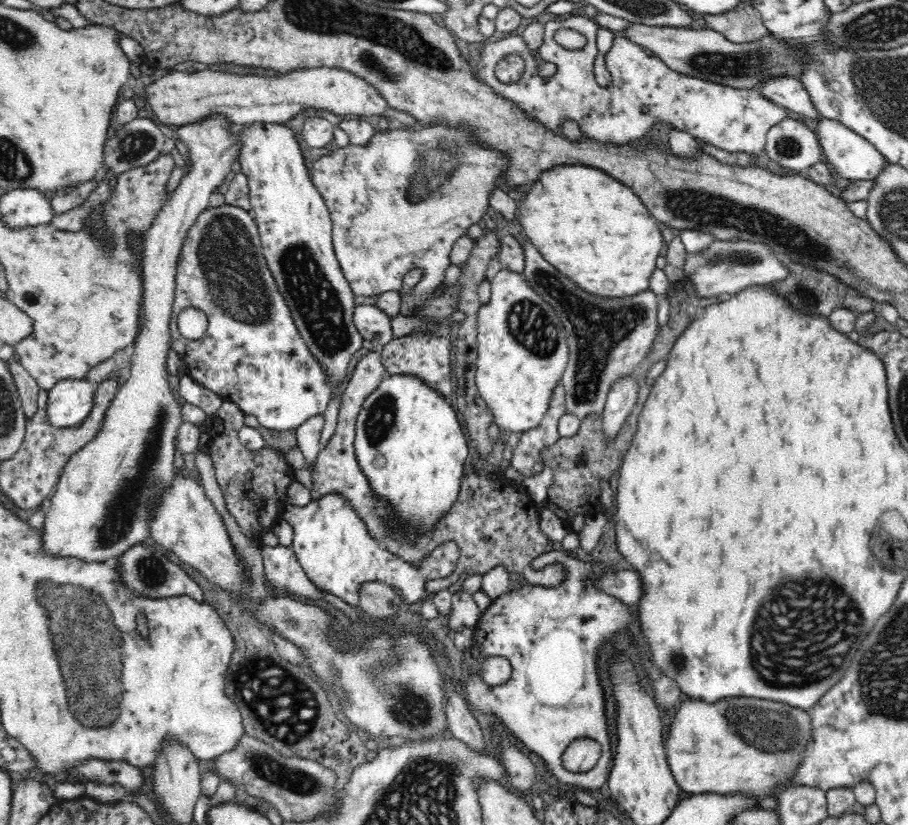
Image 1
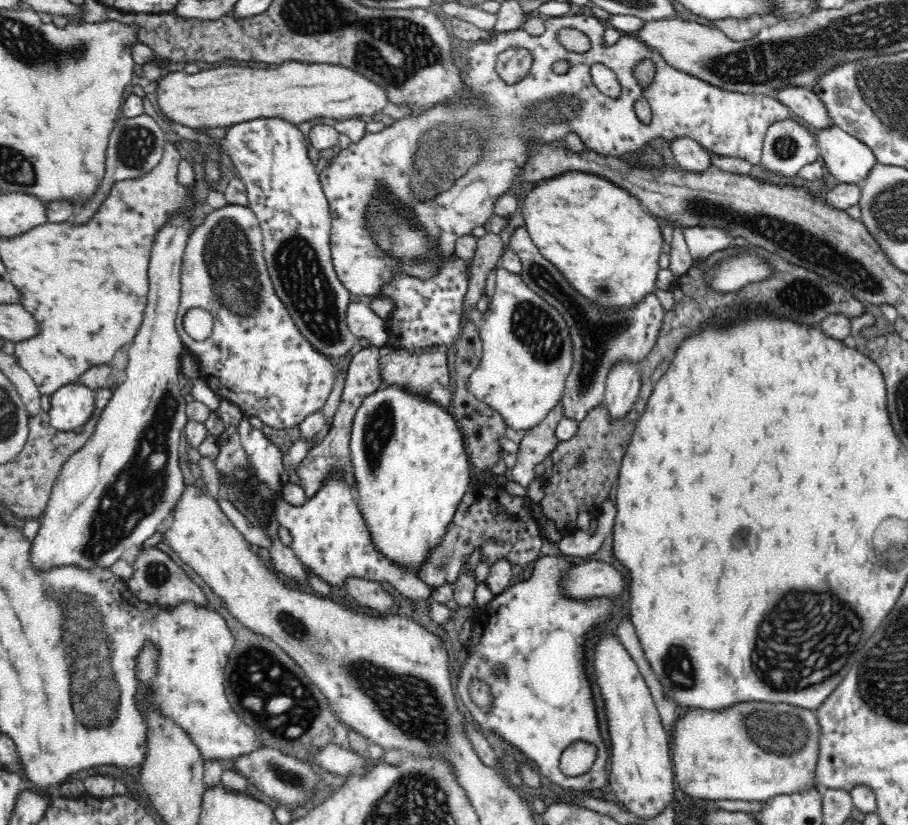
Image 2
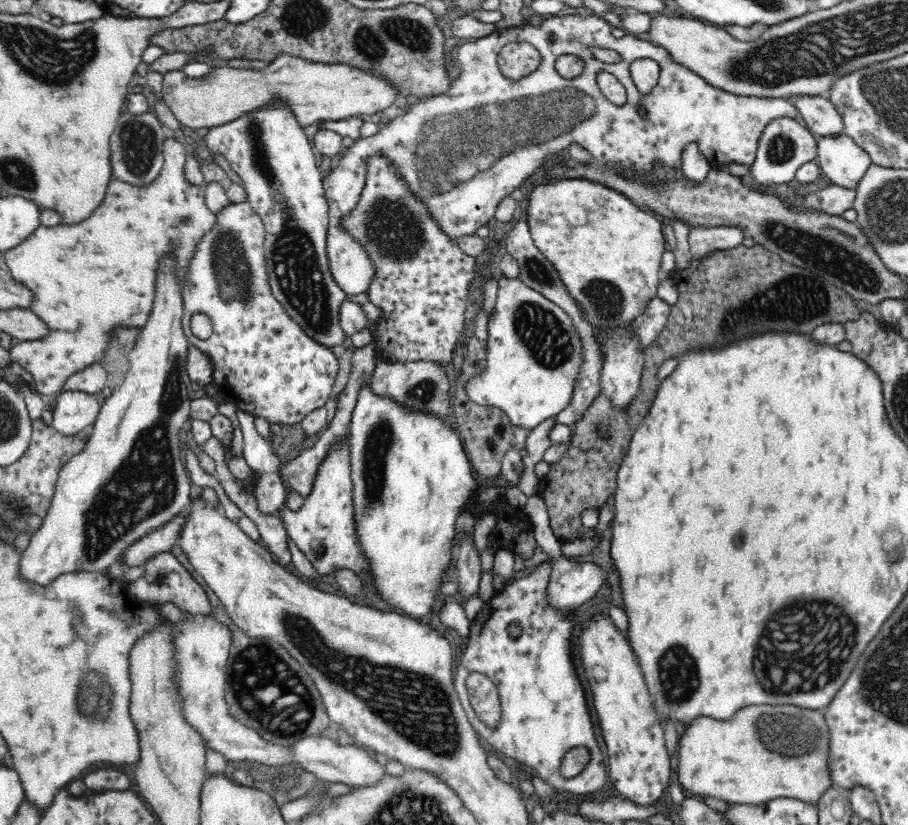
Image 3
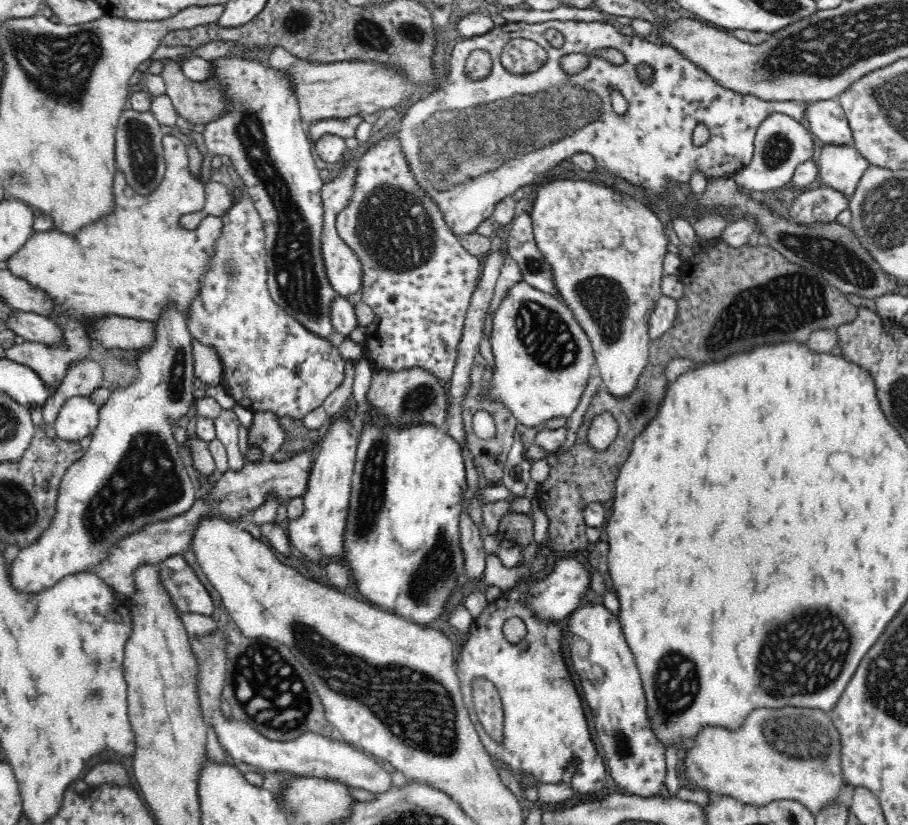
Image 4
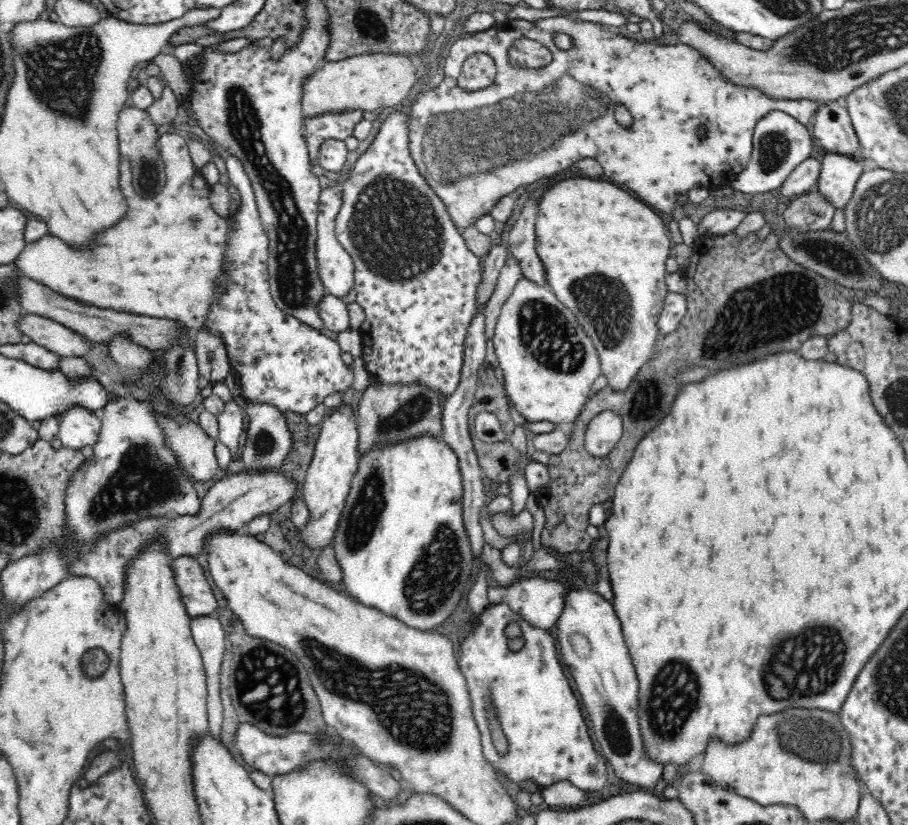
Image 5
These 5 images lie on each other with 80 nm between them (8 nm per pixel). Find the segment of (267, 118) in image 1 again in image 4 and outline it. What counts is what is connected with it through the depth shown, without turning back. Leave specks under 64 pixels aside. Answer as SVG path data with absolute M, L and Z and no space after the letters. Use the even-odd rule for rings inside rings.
M282 47L271 50L269 65L288 77L305 125L332 118L372 115L380 108L392 108L402 100L407 84L406 79L392 67L364 61L312 62L298 58ZM167 59L161 75L164 78L165 94L170 97L177 115L193 126L216 122L216 120L220 120L224 116L228 116L229 112L235 107L235 102L225 92L225 88L221 86L221 80L215 74L204 80L193 81L183 73L180 65Z

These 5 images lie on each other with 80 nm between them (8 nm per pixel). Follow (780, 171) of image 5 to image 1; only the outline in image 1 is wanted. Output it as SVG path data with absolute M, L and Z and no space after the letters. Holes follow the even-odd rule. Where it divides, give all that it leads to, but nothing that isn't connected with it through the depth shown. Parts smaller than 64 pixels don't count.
M792 118L776 123L767 132L766 154L782 168L807 174L817 162L824 161L817 134L808 125Z

